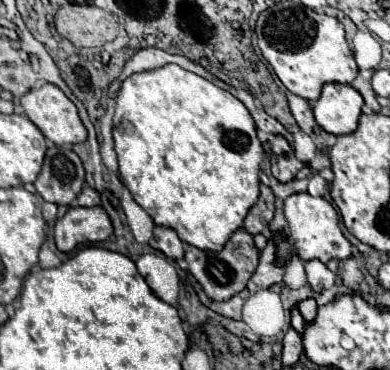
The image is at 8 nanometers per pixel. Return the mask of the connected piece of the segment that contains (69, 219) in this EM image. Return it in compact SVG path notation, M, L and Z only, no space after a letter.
M72 207L56 221L54 239L62 253L86 243L100 243L112 235L112 223L102 207Z

